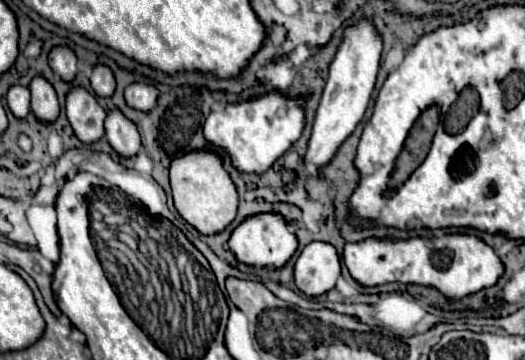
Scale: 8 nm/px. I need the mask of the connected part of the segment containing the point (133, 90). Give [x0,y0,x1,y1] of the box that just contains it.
[124,82,160,112]

